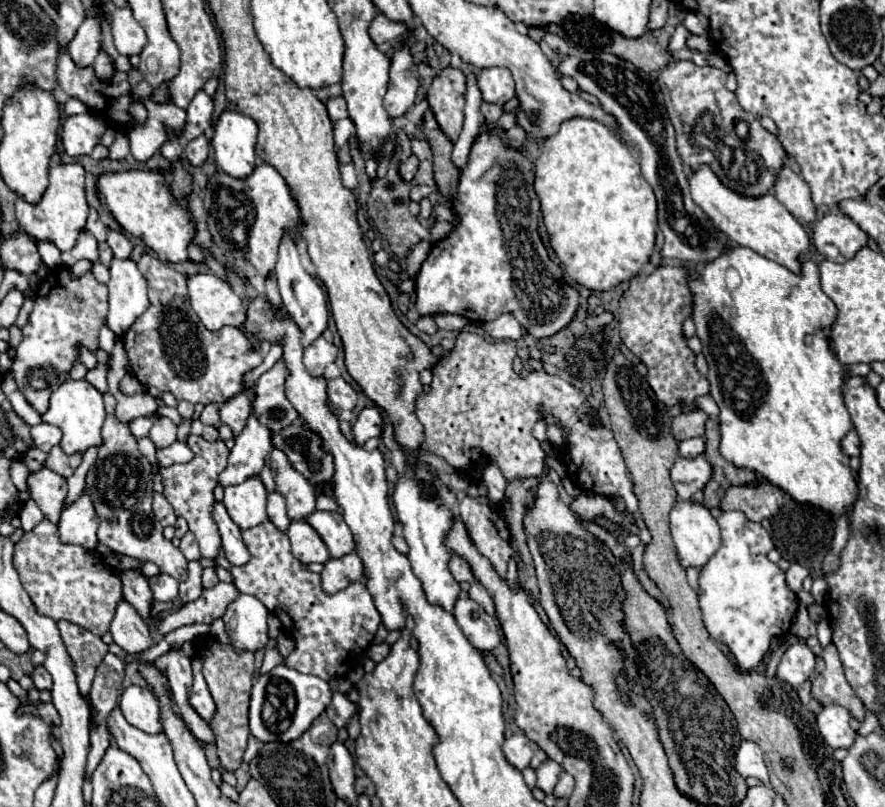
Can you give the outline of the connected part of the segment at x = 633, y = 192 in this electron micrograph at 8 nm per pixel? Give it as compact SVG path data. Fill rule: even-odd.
M574 117L564 121L554 137L546 139L536 161L534 191L540 199L540 211L552 249L566 275L582 287L590 291L610 291L622 281L636 277L654 253L656 197L652 185L642 177L640 163L632 157L626 143L600 121Z

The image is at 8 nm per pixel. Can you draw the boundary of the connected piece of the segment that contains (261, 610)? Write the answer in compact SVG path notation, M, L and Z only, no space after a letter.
M238 593L222 615L222 621L232 637L232 645L236 649L250 649L252 653L268 643L266 619L268 609L262 605L262 601L246 593Z

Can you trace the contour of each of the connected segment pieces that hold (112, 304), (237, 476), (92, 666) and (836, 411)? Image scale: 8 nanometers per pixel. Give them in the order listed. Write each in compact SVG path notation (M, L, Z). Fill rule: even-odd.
M112 259L108 281L108 315L106 325L116 335L124 335L138 315L148 309L148 285L138 265L122 259Z
M250 415L250 421L246 423L246 435L236 437L236 445L228 455L228 465L220 473L218 481L226 487L258 475L266 465L266 453L270 453L270 431L262 429L262 425L254 421L254 415Z
M59 621L57 626L66 645L66 651L72 659L78 689L82 695L86 695L92 687L96 667L102 663L106 655L106 643L98 635L90 633L88 629L70 625L70 621Z
M730 245L726 251L722 251L722 255L718 259L712 259L708 263L688 263L686 265L688 289L692 293L692 315L690 317L696 325L696 337L702 341L702 355L706 357L706 363L708 363L710 395L714 397L714 401L720 409L720 415L718 415L720 435L722 435L720 437L720 453L736 467L746 467L746 469L752 469L758 475L766 477L770 483L774 483L782 491L786 491L794 501L812 503L812 505L818 505L820 509L826 509L830 515L840 515L842 511L850 513L850 509L854 505L854 497L858 495L858 487L856 487L856 473L852 473L850 465L848 465L850 459L840 451L840 445L838 445L838 441L842 441L842 437L852 429L852 421L850 421L850 415L848 415L848 409L846 409L844 397L842 397L842 385L844 385L842 363L834 357L834 353L828 345L828 337L822 331L834 323L836 305L834 305L834 301L830 301L830 297L820 287L820 271L818 271L816 261L808 255L798 255L798 261L800 261L800 271L794 273L794 271L786 269L784 265L766 259L748 247ZM806 335L814 337L812 345L806 345L806 341L804 341Z

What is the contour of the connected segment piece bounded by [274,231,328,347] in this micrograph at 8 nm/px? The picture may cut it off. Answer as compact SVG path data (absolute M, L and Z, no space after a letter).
M284 231L280 247L278 247L278 261L276 261L276 267L274 267L274 275L278 279L278 289L280 289L280 295L282 295L282 303L288 309L288 313L294 317L294 321L298 321L298 327L302 329L302 345L306 347L314 339L318 339L322 335L322 331L326 329L328 303L326 303L326 295L324 295L322 287L304 269L298 245L288 231Z

